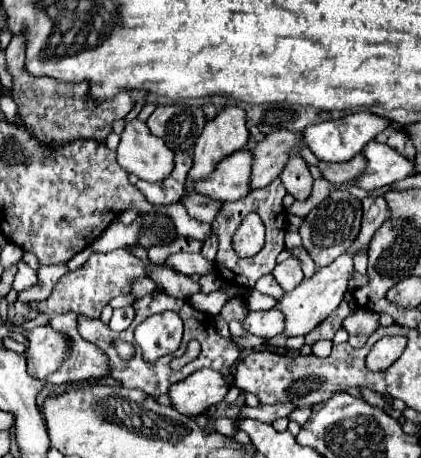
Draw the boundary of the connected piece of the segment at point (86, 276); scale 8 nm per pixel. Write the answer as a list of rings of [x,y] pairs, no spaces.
[[[117,248],[107,254],[93,254],[81,268],[67,272],[61,276],[61,280],[53,286],[53,292],[43,302],[29,302],[27,306],[39,314],[55,316],[55,314],[67,314],[75,312],[77,316],[87,318],[99,318],[103,306],[109,304],[109,300],[117,294],[129,294],[131,282],[135,278],[147,276],[143,264],[139,258],[135,258],[127,248]]]

